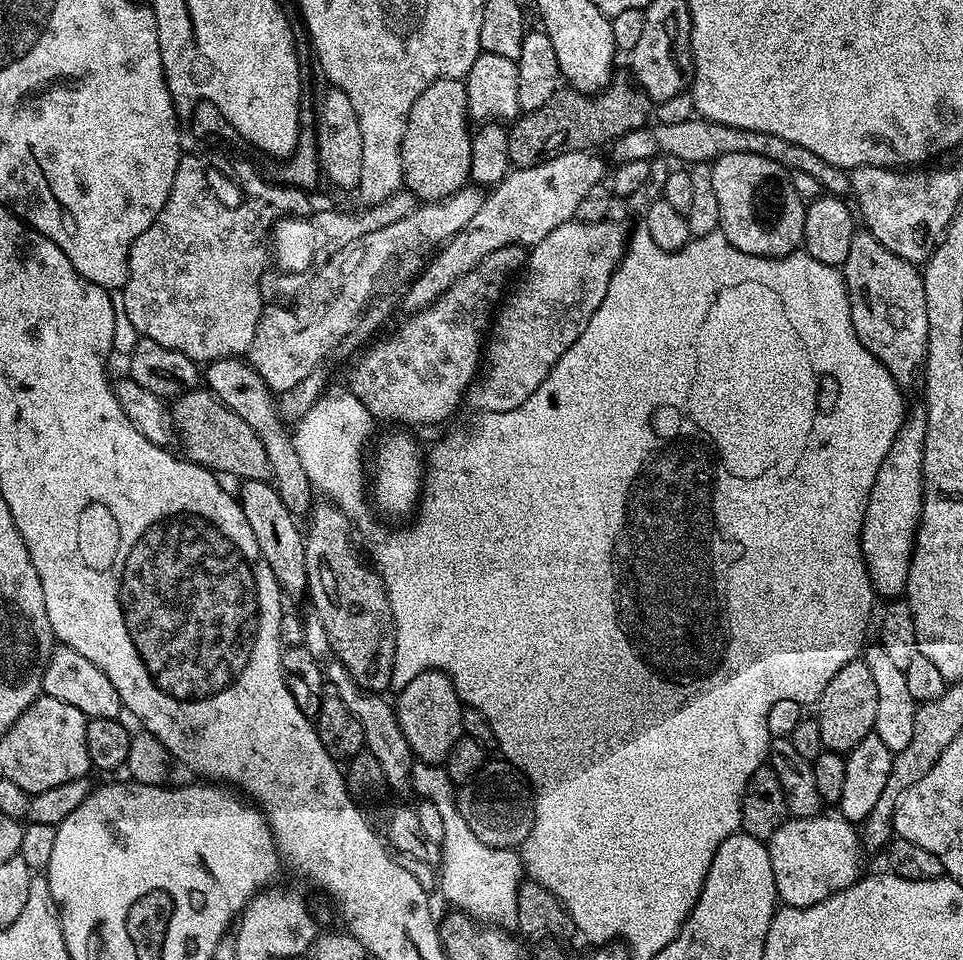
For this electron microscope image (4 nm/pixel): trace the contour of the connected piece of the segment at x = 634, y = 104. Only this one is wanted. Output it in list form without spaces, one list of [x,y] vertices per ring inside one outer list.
[[[613,79],[604,91],[592,95],[579,92],[577,88],[557,88],[543,106],[523,113],[508,128],[509,161],[516,168],[529,168],[551,156],[559,156],[561,152],[596,150],[599,144],[611,145],[619,136],[645,127],[654,112],[653,101],[631,79],[628,80]]]

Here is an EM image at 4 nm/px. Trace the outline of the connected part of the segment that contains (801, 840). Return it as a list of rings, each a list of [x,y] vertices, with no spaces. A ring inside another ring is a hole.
[[[839,814],[802,816],[785,820],[766,841],[774,870],[776,895],[789,908],[821,904],[855,884],[860,872],[862,841],[857,825]]]

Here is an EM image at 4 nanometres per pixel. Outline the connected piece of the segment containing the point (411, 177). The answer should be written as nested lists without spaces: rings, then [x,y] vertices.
[[[436,80],[414,102],[408,115],[408,125],[402,138],[402,170],[404,171],[403,187],[411,192],[420,202],[437,202],[453,196],[470,180],[470,158],[472,157],[473,133],[468,132],[470,117],[468,99],[464,89],[464,80]]]

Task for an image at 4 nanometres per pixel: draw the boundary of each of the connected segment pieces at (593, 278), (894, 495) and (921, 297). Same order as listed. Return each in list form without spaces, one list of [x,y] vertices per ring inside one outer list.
[[[573,218],[562,226],[558,226],[558,230],[550,230],[550,234],[546,234],[546,238],[542,238],[542,242],[531,245],[530,251],[526,256],[526,267],[519,277],[519,280],[521,279],[520,285],[516,289],[514,289],[515,287],[511,289],[511,292],[513,292],[512,297],[510,297],[511,292],[507,297],[507,300],[509,299],[508,305],[506,305],[506,300],[503,307],[499,309],[498,320],[500,316],[500,324],[493,323],[491,325],[490,335],[486,340],[486,363],[483,365],[482,375],[479,377],[478,382],[473,383],[468,390],[466,400],[469,405],[472,403],[474,407],[480,408],[479,411],[481,413],[505,412],[506,410],[514,410],[518,406],[522,406],[522,402],[526,402],[526,398],[530,398],[530,394],[534,394],[534,390],[538,390],[538,386],[542,386],[546,374],[550,374],[550,370],[556,365],[558,358],[562,358],[562,354],[566,354],[566,350],[570,346],[574,346],[574,342],[578,342],[582,330],[586,330],[586,322],[590,322],[590,318],[594,318],[594,310],[598,310],[598,306],[602,306],[602,298],[606,298],[606,286],[610,286],[610,278],[614,274],[614,270],[620,264],[620,261],[624,259],[626,232],[624,236],[623,226],[615,224],[614,221],[615,219],[609,218],[597,224],[587,224]]]
[[[919,407],[905,415],[886,458],[882,460],[860,531],[860,549],[868,567],[872,590],[880,598],[903,597],[908,587],[912,547],[916,544],[916,528],[924,505],[924,439],[928,429],[928,410]]]
[[[856,230],[850,238],[850,254],[842,271],[857,338],[890,370],[894,382],[908,390],[915,380],[917,383],[927,354],[926,293],[921,269],[886,250],[872,232]]]

